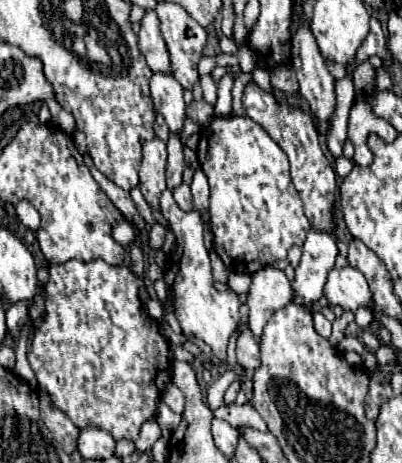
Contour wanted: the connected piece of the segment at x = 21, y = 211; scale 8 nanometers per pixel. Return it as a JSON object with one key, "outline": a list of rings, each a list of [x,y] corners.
{"outline":[[[23,199],[17,203],[16,214],[25,227],[29,227],[29,229],[33,229],[33,231],[39,227],[39,213],[35,211],[35,208],[29,201]]]}

